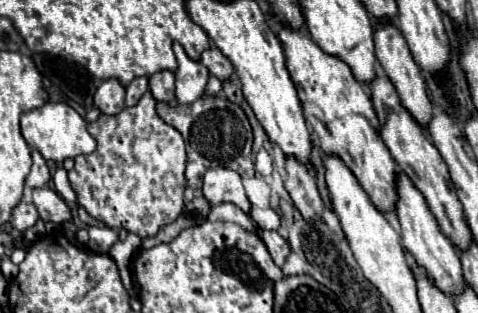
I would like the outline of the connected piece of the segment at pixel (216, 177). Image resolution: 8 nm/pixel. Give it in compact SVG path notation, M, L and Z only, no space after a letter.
M209 168L203 174L201 192L211 206L221 204L221 202L231 202L231 204L237 204L241 210L245 210L249 214L249 200L245 196L241 176L235 170Z

